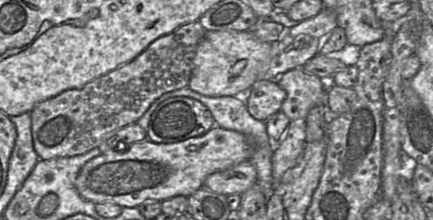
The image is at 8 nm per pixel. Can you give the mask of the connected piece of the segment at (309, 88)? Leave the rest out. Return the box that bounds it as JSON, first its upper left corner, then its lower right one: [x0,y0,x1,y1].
[277,68,326,121]

